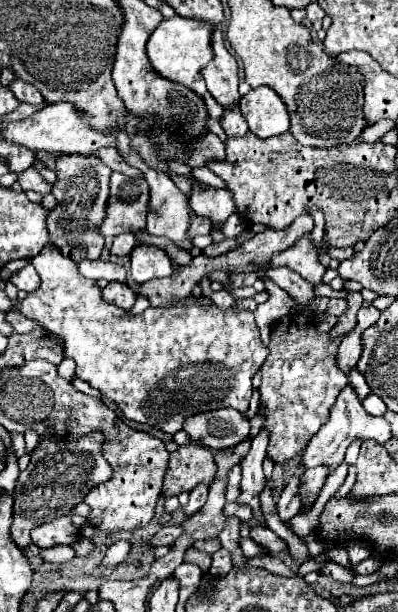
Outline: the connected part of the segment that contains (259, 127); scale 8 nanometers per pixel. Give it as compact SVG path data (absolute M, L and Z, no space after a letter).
M265 85L241 97L241 113L249 129L263 139L289 131L289 113L283 99Z

